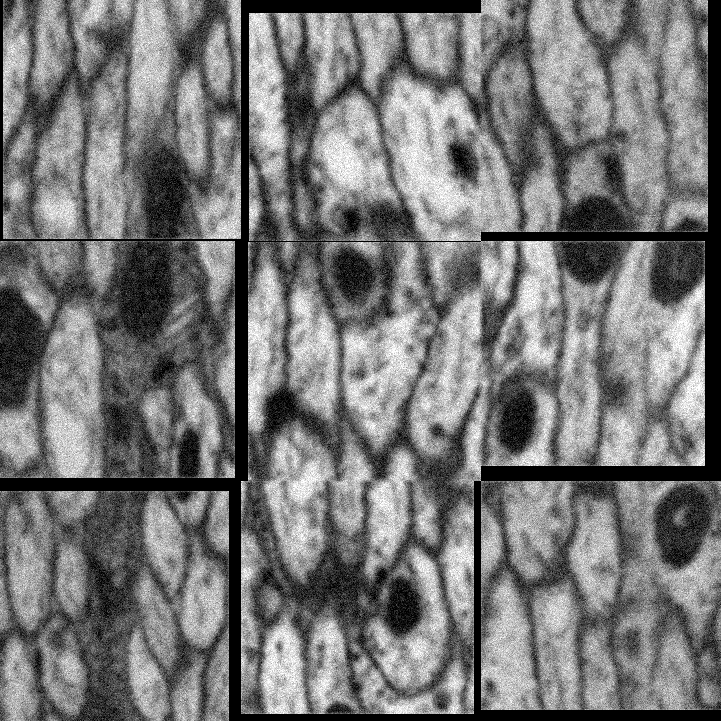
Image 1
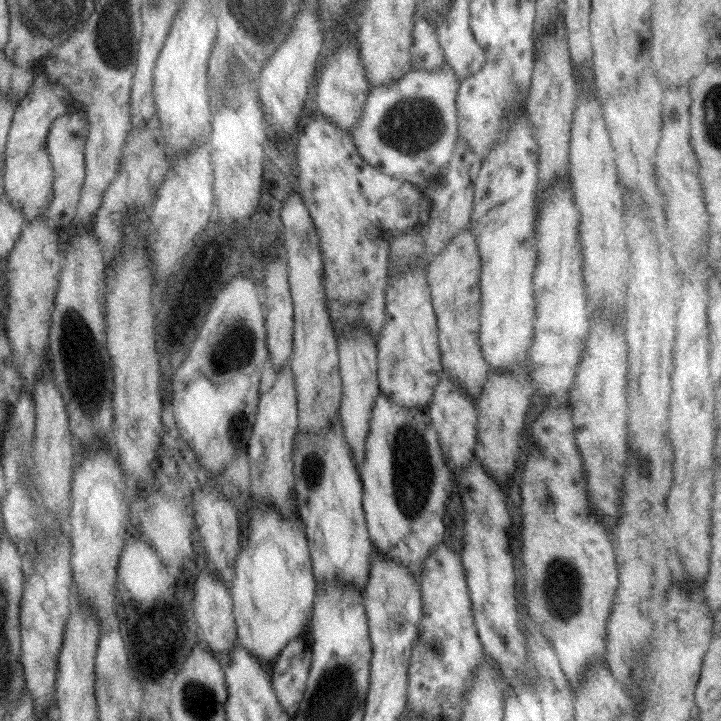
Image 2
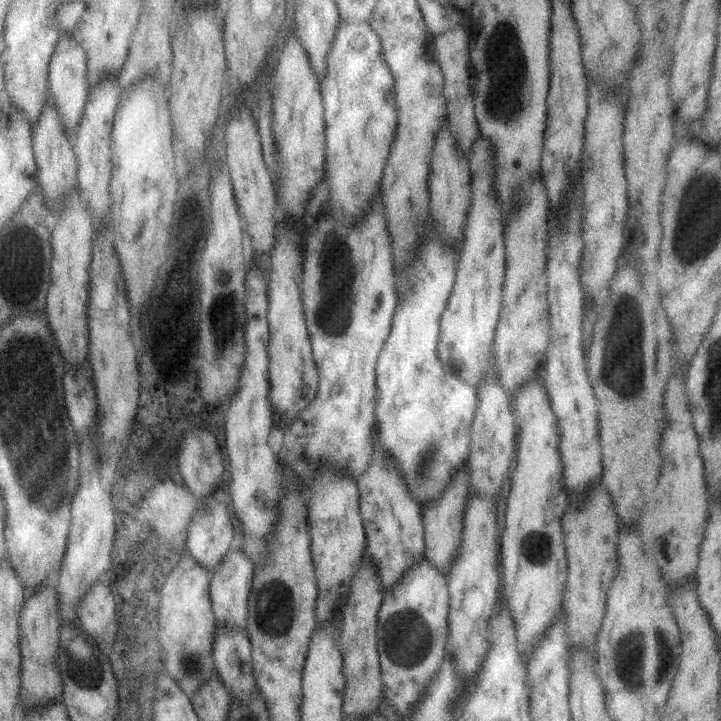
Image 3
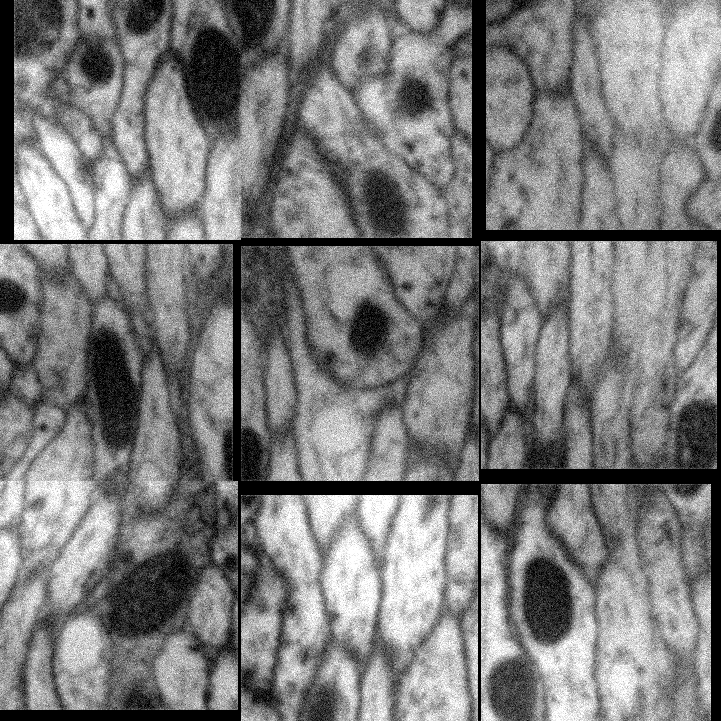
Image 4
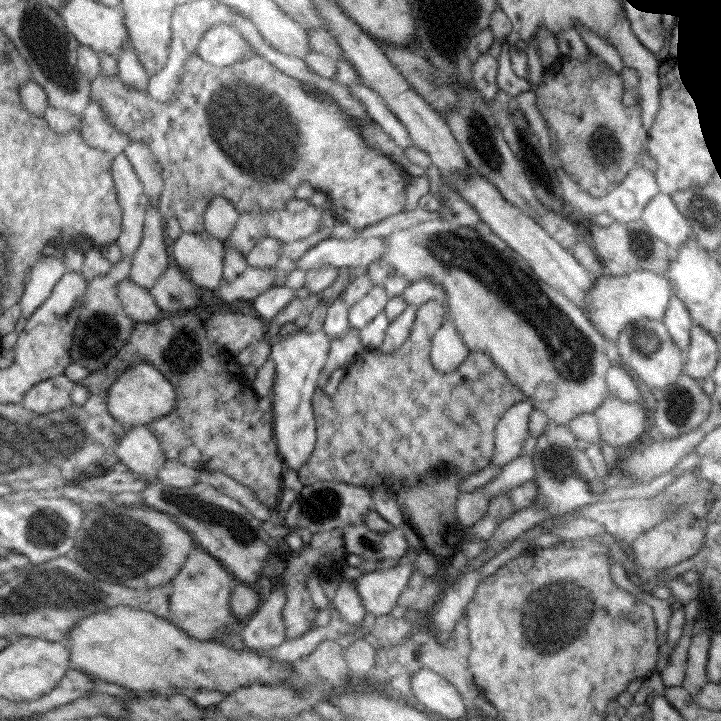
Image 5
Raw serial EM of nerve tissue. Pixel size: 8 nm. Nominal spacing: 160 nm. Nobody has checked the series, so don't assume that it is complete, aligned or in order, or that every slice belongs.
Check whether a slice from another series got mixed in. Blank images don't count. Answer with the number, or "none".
5

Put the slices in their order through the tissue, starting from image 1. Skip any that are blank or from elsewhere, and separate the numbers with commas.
1, 3, 2, 4

